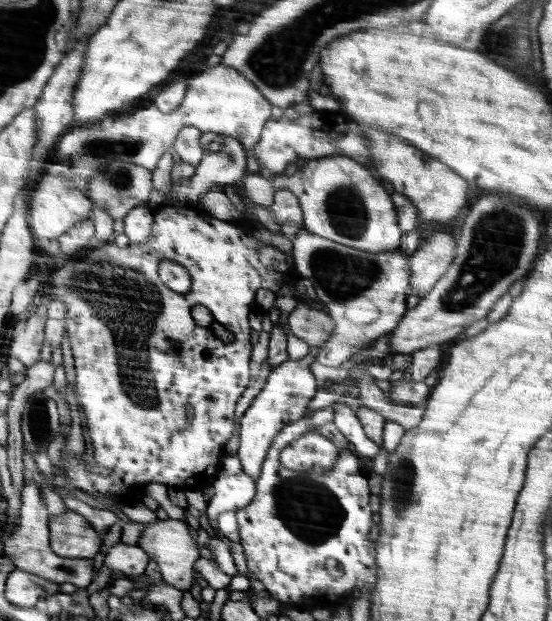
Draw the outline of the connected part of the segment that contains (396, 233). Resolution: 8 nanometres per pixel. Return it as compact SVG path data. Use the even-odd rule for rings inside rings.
M340 155L314 159L299 170L277 173L272 180L277 191L288 188L298 197L303 210L302 226L310 232L368 253L399 249L404 232L396 222L390 193L355 159Z

